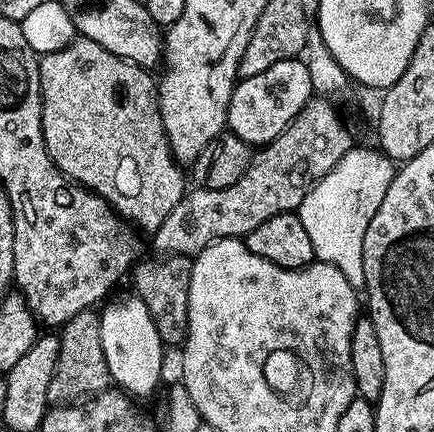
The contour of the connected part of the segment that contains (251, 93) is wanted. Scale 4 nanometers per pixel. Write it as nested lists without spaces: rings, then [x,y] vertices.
[[[305,59],[276,62],[276,66],[268,66],[268,70],[263,70],[261,74],[252,74],[239,79],[235,84],[234,93],[228,102],[227,129],[236,134],[236,138],[252,146],[271,144],[294,121],[296,114],[304,110],[304,106],[314,95]]]

